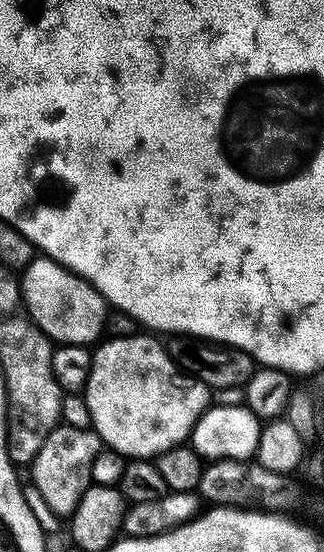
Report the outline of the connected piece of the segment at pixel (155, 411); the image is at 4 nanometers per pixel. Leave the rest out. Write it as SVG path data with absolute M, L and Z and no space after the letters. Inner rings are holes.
M141 336L109 337L109 345L98 344L91 353L89 378L83 390L85 402L91 411L93 432L101 436L108 448L121 453L126 459L153 459L158 453L188 442L197 421L211 405L211 390L199 378L186 375L179 365L177 370L176 363L156 341L156 336Z

